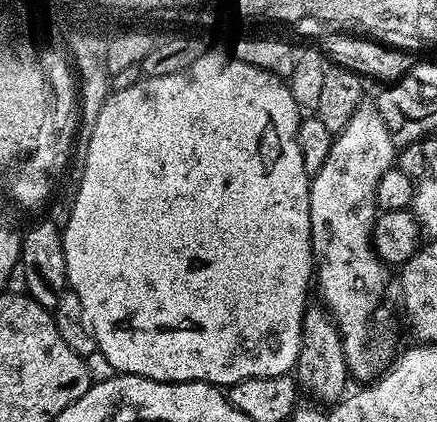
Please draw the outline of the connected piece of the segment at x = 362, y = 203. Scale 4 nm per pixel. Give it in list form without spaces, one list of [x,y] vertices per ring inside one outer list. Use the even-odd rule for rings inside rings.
[[[361,102],[360,108],[350,117],[332,141],[330,157],[326,157],[326,165],[311,176],[308,196],[310,197],[310,229],[312,230],[312,257],[324,259],[324,267],[315,264],[314,283],[320,286],[323,306],[332,315],[332,320],[340,328],[340,341],[344,350],[348,374],[353,380],[375,381],[392,366],[397,358],[396,343],[388,335],[376,332],[376,323],[372,318],[384,299],[384,290],[388,287],[389,268],[376,257],[376,248],[372,246],[372,230],[376,224],[378,208],[376,206],[376,186],[382,181],[382,173],[394,166],[392,159],[398,151],[397,144],[392,141],[392,134],[386,129],[386,121],[382,121],[382,113],[371,102]]]

